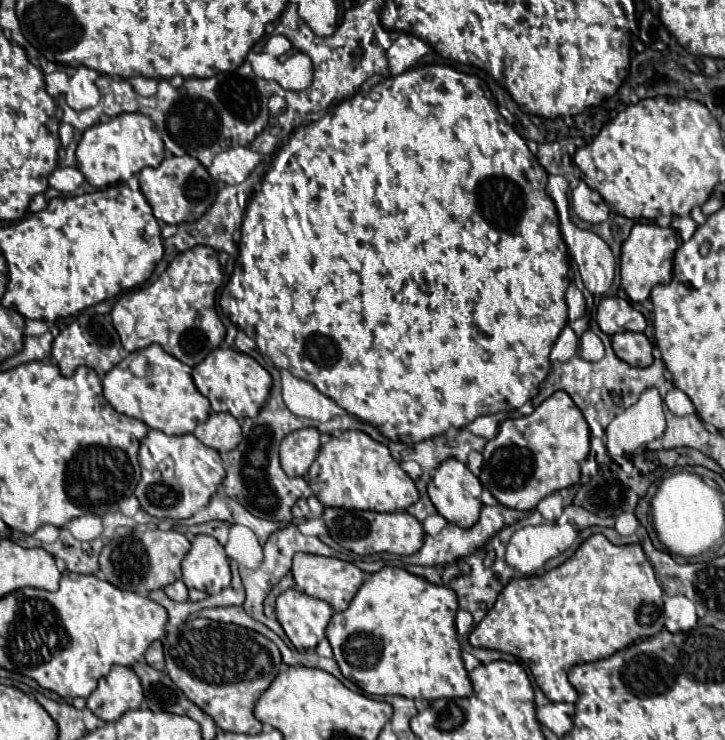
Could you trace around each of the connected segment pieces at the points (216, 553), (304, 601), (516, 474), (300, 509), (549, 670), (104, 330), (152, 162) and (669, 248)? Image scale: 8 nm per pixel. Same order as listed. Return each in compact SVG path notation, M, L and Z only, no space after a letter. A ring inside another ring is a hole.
M198 535L182 561L182 581L188 589L216 595L230 585L230 561L214 537Z
M296 589L276 599L276 619L296 649L314 649L326 637L326 625L334 609L316 597Z
M554 393L528 417L506 419L498 435L486 443L480 473L482 485L506 507L528 511L546 495L578 483L580 461L590 452L590 429L568 393Z
M302 497L296 501L296 505L292 507L292 515L296 519L318 519L322 515L324 505L318 499L310 499L310 497Z
M602 535L586 539L576 553L560 567L542 577L512 579L496 599L496 605L470 633L472 647L496 649L520 657L532 671L536 685L550 701L576 703L578 693L568 681L568 671L586 661L598 661L628 647L638 637L652 637L664 629L662 617L662 587L656 581L654 569L646 559L642 547L612 545Z
M82 313L74 319L74 323L70 323L52 343L52 359L58 365L60 373L64 377L70 377L80 365L92 367L98 377L104 377L112 367L116 367L122 361L120 355L120 337L116 333L116 329L112 327L110 315L94 315L94 313Z
M122 113L108 123L96 123L84 131L76 149L78 169L92 187L106 187L128 181L144 167L158 167L164 159L164 143L150 117L142 113Z
M636 223L622 245L620 279L622 287L634 303L650 297L654 285L668 285L672 281L672 259L678 249L678 233L672 227L660 227L656 223Z

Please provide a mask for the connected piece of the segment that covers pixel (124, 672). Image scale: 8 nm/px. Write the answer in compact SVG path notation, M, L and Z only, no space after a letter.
M114 665L110 669L110 673L98 681L96 691L88 697L88 709L92 709L96 717L112 723L112 721L118 721L126 711L138 709L142 705L142 701L144 701L144 691L142 691L138 675L130 667Z

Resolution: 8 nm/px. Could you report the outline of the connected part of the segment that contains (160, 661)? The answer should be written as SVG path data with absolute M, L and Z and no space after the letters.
M154 641L146 653L146 663L158 671L164 671L164 653L162 653L162 643Z

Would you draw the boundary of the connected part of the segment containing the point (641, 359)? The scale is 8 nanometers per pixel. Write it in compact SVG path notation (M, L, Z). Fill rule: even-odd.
M616 333L612 337L614 353L634 367L646 367L652 363L652 343L646 339L644 333Z

